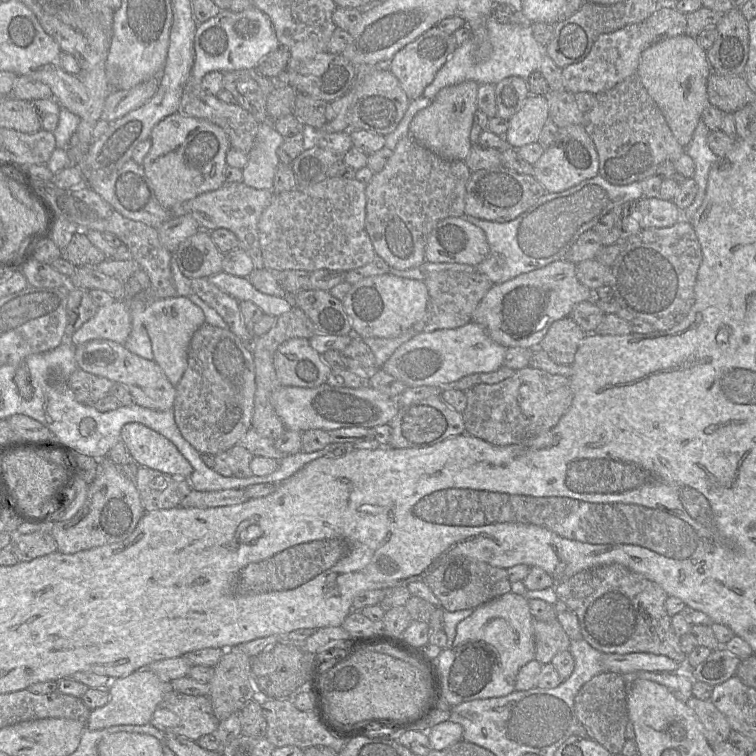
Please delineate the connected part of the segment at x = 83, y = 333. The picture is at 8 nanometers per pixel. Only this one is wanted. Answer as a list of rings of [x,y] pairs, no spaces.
[[[126,299],[98,307],[96,314],[72,335],[77,347],[93,339],[107,339],[124,345],[131,332],[131,314]]]

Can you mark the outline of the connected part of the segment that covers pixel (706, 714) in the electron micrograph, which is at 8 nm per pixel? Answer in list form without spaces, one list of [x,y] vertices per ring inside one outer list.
[[[692,696],[686,704],[696,713],[702,723],[705,737],[711,747],[728,741],[732,728],[725,715],[710,699],[700,700]]]

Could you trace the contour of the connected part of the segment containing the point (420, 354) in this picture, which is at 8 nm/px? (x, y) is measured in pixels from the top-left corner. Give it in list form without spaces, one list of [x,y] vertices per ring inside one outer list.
[[[470,321],[454,329],[416,333],[395,350],[381,369],[403,382],[407,388],[437,386],[444,389],[465,376],[498,370],[503,365],[507,349],[494,342],[481,325]]]

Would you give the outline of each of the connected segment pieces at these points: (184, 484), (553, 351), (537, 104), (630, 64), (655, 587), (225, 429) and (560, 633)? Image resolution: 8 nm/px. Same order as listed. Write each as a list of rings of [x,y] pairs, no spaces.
[[[139,466],[135,484],[145,512],[178,507],[192,490],[189,480]]]
[[[565,317],[551,324],[538,348],[545,351],[553,362],[571,365],[585,335],[571,317]]]
[[[529,95],[521,109],[508,120],[509,127],[504,138],[515,149],[538,142],[549,119],[546,95]]]
[[[644,21],[599,35],[582,61],[562,68],[565,90],[573,94],[581,92],[598,94],[613,88],[627,77],[637,73],[640,56],[652,43],[650,30]]]
[[[620,564],[581,571],[554,586],[557,599],[577,616],[582,639],[603,653],[664,655],[685,666],[687,655],[675,634],[665,602],[668,594],[655,582]]]
[[[204,323],[191,338],[187,369],[176,386],[174,418],[184,439],[200,454],[213,456],[237,445],[251,428],[255,392],[255,367],[251,347],[229,329]]]
[[[533,621],[535,659],[542,665],[550,663],[559,652],[569,650],[571,640],[560,622]]]

